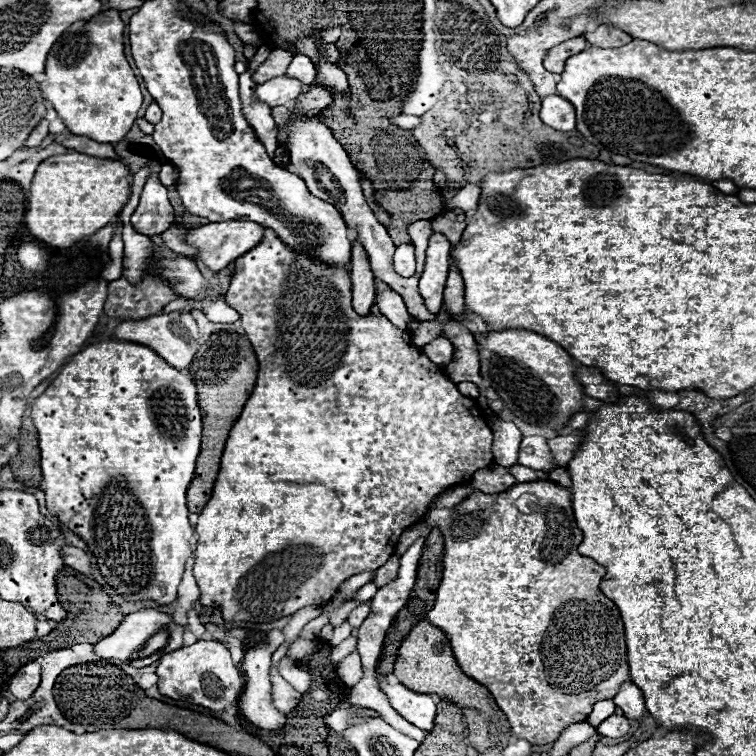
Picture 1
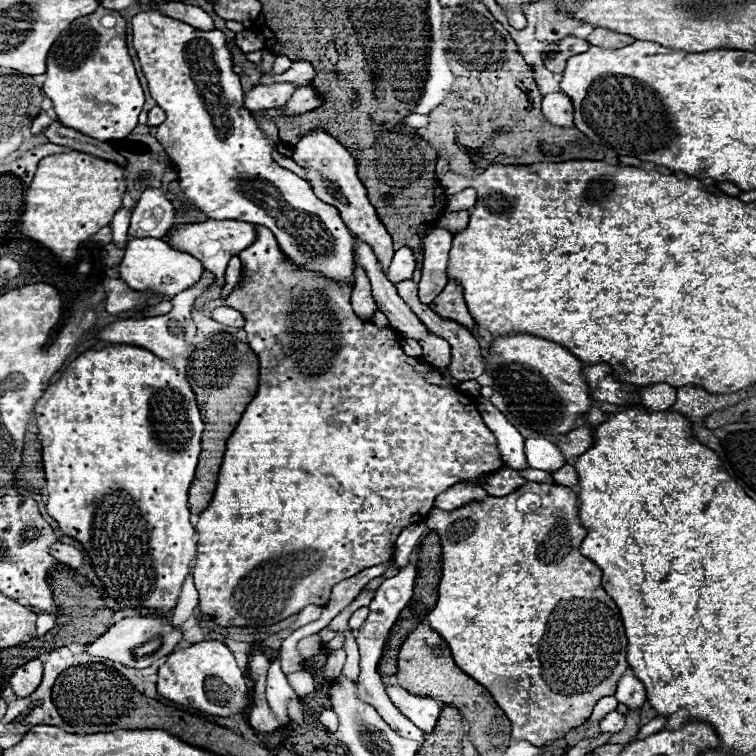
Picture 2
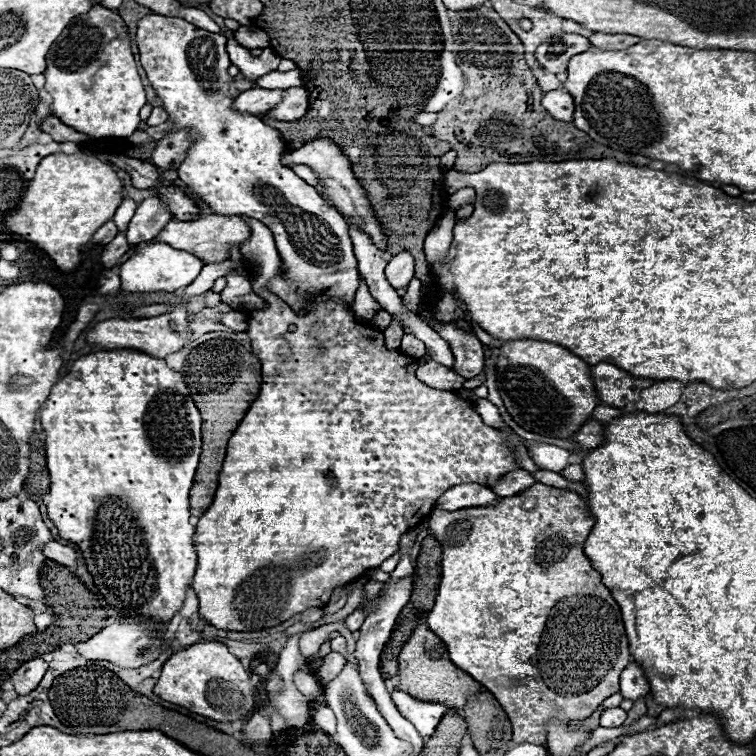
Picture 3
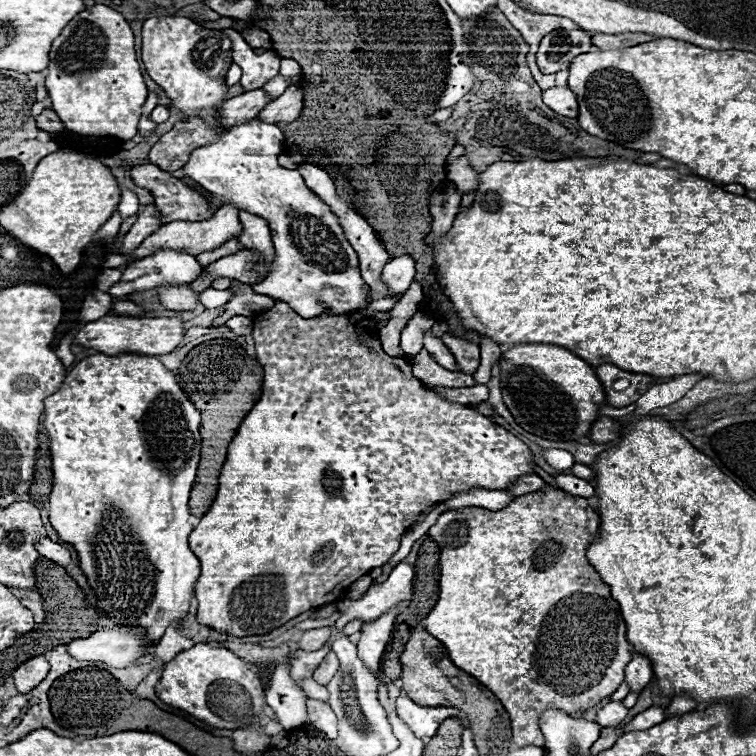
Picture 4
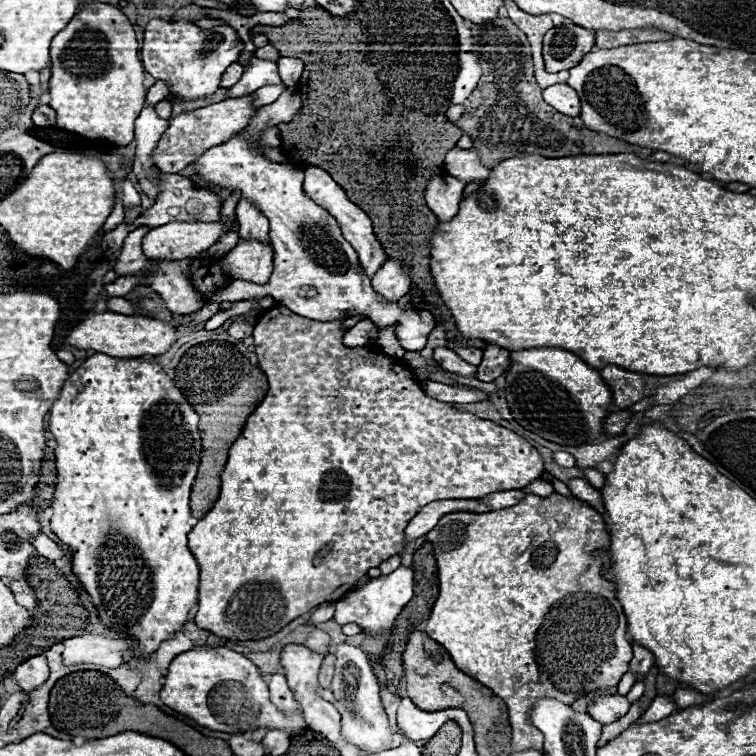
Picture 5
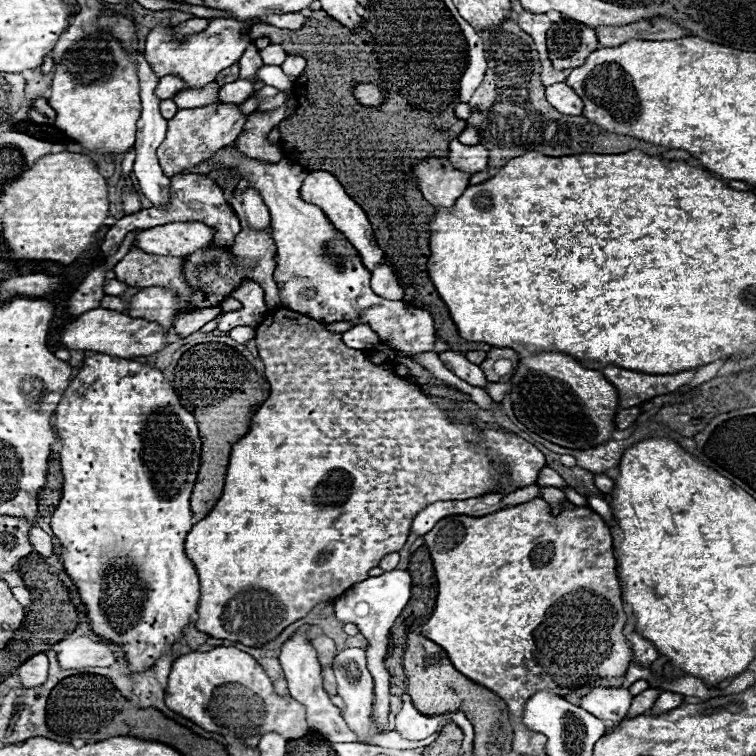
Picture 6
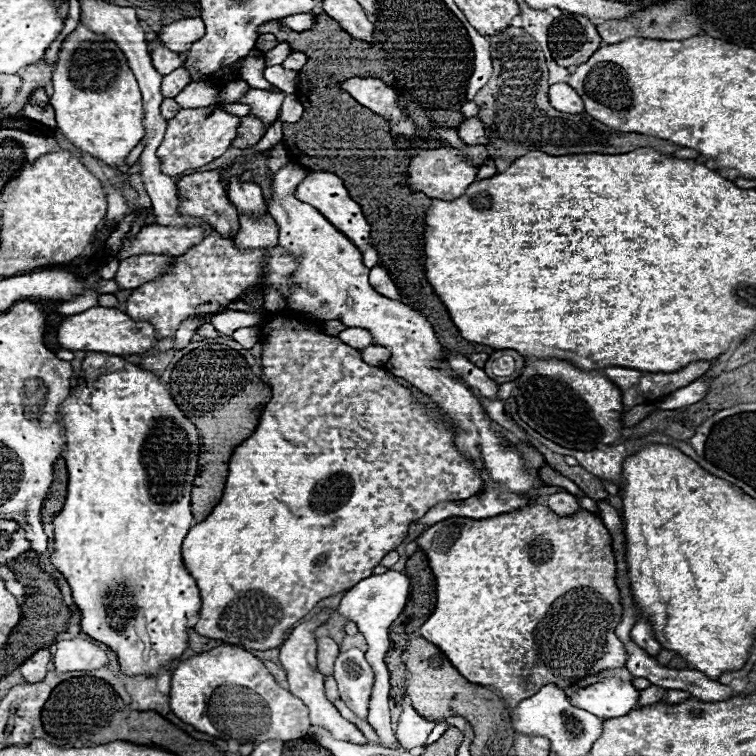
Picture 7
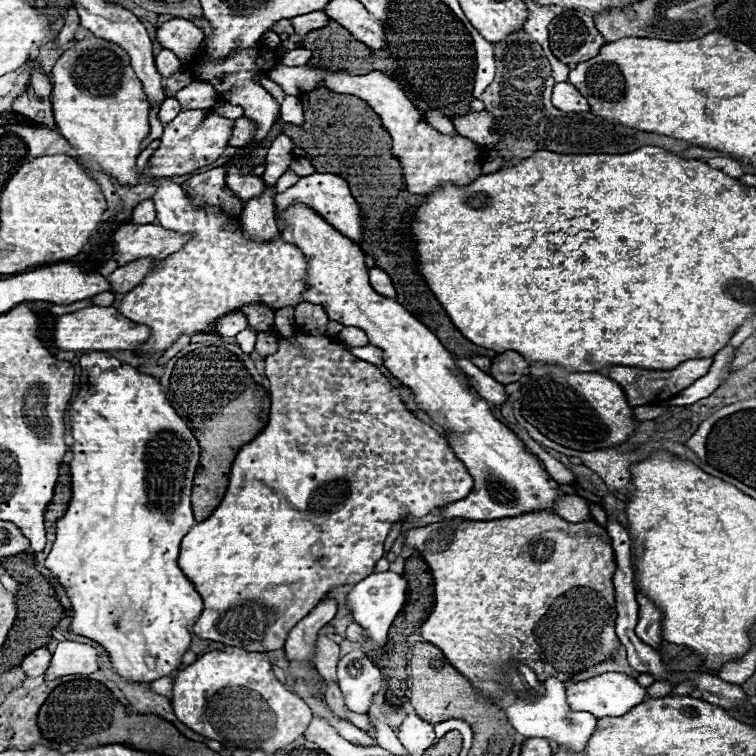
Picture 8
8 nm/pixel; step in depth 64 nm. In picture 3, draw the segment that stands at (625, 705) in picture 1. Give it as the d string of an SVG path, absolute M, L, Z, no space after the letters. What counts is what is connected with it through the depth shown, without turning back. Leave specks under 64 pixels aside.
M630 662L622 676L620 676L620 692L624 698L630 700L638 700L642 696L646 696L650 690L650 684L646 682L646 674L642 670L642 666L638 662Z

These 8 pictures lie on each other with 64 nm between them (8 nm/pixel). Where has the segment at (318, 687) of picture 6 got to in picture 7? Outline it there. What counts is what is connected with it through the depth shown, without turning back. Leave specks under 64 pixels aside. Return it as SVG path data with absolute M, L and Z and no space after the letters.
M324 608L324 610L320 610L314 618L310 618L308 622L298 624L298 626L290 632L290 636L284 640L284 644L280 646L280 662L282 662L282 666L284 666L286 672L288 672L288 690L290 690L294 696L298 696L298 698L308 706L308 710L310 710L310 722L312 722L312 724L328 728L328 730L332 732L332 736L338 738L338 740L366 744L366 742L368 742L366 736L364 736L354 724L350 724L348 720L344 720L344 718L338 714L338 710L328 702L328 698L326 698L326 694L324 694L324 674L320 674L318 668L316 668L316 636L314 636L314 630L316 630L320 624L324 624L324 622L332 616L332 612L334 612L334 608Z

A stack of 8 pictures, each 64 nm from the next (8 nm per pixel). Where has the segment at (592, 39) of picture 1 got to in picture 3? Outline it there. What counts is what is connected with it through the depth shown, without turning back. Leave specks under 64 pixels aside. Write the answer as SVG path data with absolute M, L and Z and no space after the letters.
M594 32L590 36L592 46L602 48L602 50L624 50L630 48L634 44L638 44L642 38L638 36L630 36L630 34L602 34L602 32Z

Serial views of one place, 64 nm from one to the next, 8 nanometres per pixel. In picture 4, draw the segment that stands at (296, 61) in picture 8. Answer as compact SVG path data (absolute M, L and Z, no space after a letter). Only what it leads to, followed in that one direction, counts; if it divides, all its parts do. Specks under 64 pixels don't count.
M282 58L282 62L280 62L280 74L284 76L284 78L288 78L288 80L292 80L292 84L294 82L298 82L298 78L300 78L300 64L296 62L296 60L292 60L292 58Z

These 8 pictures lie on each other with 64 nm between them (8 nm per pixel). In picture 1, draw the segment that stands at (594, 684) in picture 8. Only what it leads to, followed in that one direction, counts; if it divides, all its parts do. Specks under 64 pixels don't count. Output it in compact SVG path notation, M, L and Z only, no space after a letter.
M612 714L612 716L608 716L596 730L598 730L600 736L620 738L620 736L624 736L624 734L628 732L628 728L630 728L630 724L628 724L628 720L626 720L624 716L616 716L616 714Z

